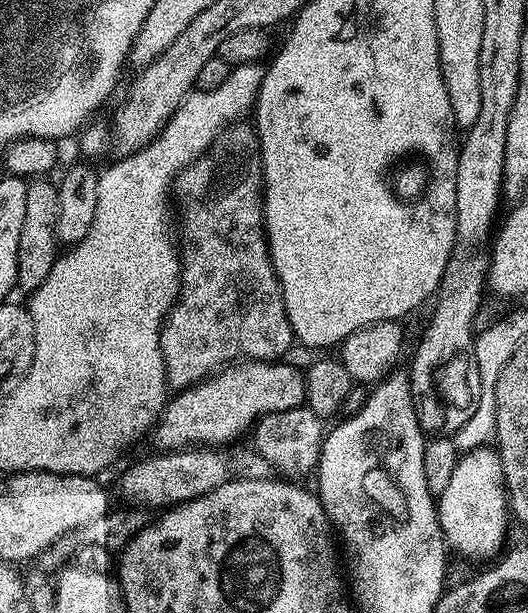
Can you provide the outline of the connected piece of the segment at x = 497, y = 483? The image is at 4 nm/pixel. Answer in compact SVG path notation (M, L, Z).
M491 447L466 450L460 456L457 467L445 491L437 498L439 522L443 528L443 537L452 550L455 549L467 561L487 561L498 558L504 552L507 541L507 517L509 521L509 502L507 487L503 484L503 468L498 452Z

